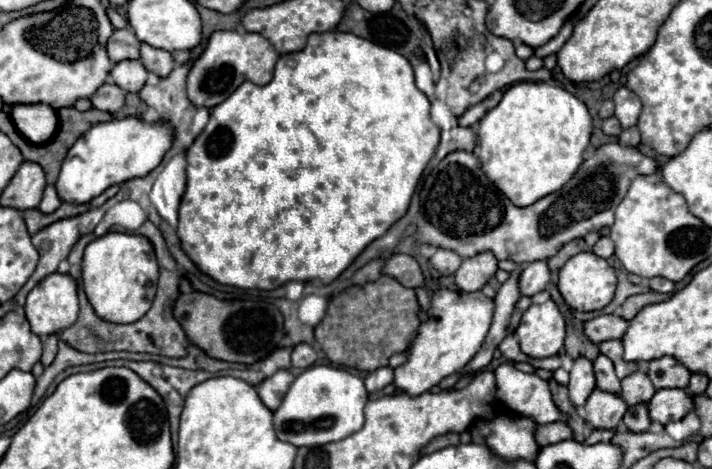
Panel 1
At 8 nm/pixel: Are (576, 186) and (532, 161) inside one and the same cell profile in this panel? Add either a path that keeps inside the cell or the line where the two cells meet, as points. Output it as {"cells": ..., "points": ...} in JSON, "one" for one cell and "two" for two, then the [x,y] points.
{"cells":"two","points":[[530,206],[530,204],[534,204],[540,198],[561,190],[564,184],[578,171],[586,156]]}

